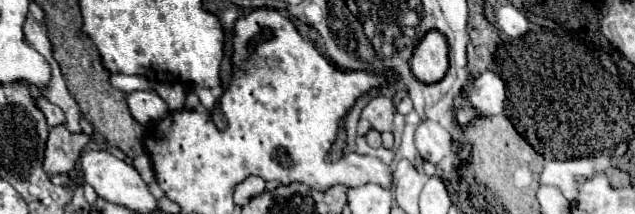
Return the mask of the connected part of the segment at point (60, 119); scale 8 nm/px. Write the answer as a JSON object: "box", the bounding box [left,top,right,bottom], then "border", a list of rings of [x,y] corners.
{"box":[36,99,66,127],"border":[[[36,99],[36,103],[42,109],[42,113],[46,115],[50,127],[56,127],[56,125],[64,125],[66,123],[66,115],[64,115],[64,111],[60,107],[56,107],[56,105],[52,105],[52,103],[44,101],[44,99]]]}

